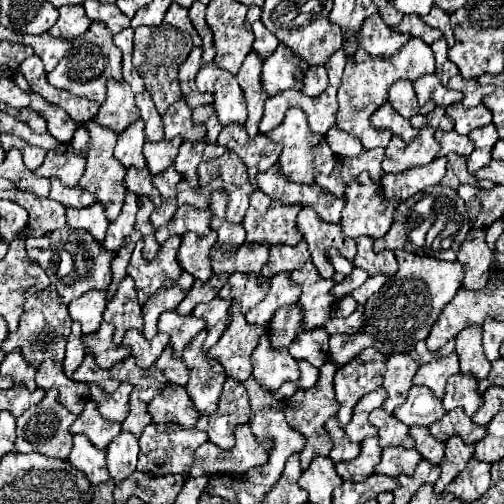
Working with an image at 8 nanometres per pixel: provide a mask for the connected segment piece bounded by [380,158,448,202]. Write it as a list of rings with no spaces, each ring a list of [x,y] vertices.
[[[434,158],[426,166],[414,166],[404,172],[384,174],[380,178],[384,196],[404,202],[410,196],[414,196],[416,192],[422,192],[428,186],[440,184],[440,180],[446,176],[446,162],[448,162],[446,158]]]

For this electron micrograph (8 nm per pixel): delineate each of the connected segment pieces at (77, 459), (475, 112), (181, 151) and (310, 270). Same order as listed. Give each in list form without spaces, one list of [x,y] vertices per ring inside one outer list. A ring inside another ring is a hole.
[[[84,434],[74,436],[74,446],[68,460],[88,476],[90,484],[100,484],[110,478],[104,460],[104,450],[98,450],[92,442],[88,442],[88,436]]]
[[[460,102],[450,104],[448,116],[454,120],[454,130],[460,134],[468,134],[470,130],[492,122],[492,112],[484,104],[478,104],[474,108],[464,108]]]
[[[196,140],[196,142],[182,142],[178,148],[178,156],[174,166],[180,170],[180,174],[190,182],[190,184],[198,184],[198,164],[202,160],[202,152],[206,148],[208,140]]]
[[[310,260],[300,270],[292,272],[292,280],[302,284],[300,304],[304,308],[304,328],[322,328],[330,318],[330,308],[334,304],[334,296],[330,294],[330,290],[336,282],[324,280]]]

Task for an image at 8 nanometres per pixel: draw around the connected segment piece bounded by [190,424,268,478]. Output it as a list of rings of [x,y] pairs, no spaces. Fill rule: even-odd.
[[[248,424],[236,428],[236,446],[232,450],[222,450],[212,442],[200,446],[194,454],[194,464],[190,476],[204,474],[244,474],[250,468],[258,468],[268,460],[268,446],[260,444],[252,434]]]

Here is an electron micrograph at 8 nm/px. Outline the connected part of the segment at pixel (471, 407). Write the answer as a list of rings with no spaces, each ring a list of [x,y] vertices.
[[[458,372],[448,378],[448,386],[446,386],[442,404],[446,410],[464,408],[468,416],[474,416],[474,412],[482,406],[482,396],[476,390],[478,390],[478,380],[470,374]]]

